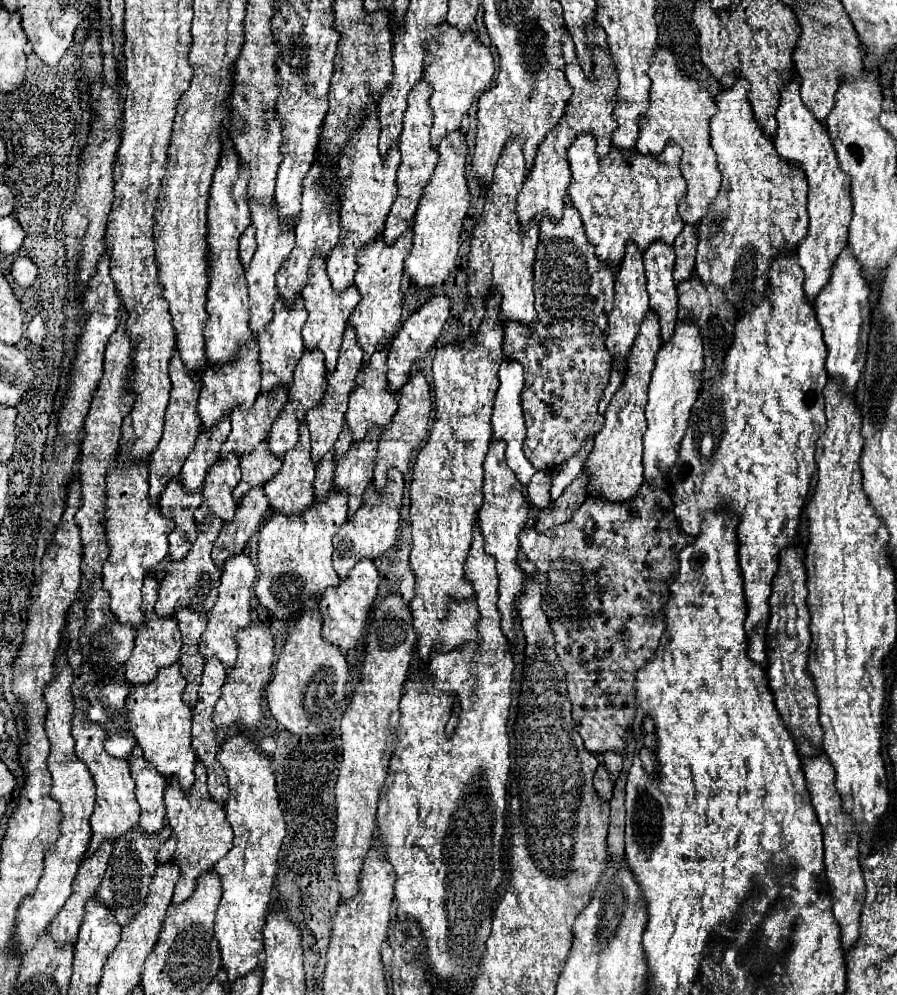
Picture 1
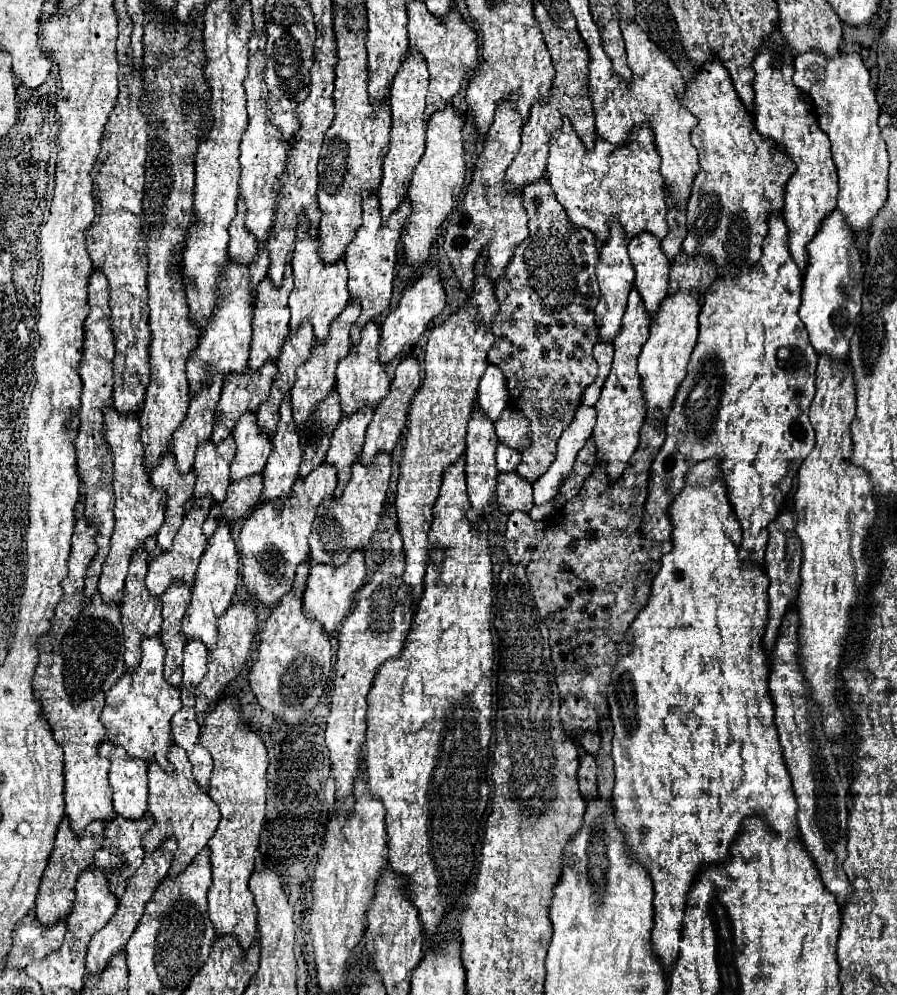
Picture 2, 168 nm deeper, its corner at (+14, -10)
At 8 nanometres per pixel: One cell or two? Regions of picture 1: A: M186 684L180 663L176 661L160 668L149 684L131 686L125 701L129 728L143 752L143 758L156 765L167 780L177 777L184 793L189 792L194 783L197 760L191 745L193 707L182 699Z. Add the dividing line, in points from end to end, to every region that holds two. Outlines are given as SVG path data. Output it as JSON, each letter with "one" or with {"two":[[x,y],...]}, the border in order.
{"A":"one"}

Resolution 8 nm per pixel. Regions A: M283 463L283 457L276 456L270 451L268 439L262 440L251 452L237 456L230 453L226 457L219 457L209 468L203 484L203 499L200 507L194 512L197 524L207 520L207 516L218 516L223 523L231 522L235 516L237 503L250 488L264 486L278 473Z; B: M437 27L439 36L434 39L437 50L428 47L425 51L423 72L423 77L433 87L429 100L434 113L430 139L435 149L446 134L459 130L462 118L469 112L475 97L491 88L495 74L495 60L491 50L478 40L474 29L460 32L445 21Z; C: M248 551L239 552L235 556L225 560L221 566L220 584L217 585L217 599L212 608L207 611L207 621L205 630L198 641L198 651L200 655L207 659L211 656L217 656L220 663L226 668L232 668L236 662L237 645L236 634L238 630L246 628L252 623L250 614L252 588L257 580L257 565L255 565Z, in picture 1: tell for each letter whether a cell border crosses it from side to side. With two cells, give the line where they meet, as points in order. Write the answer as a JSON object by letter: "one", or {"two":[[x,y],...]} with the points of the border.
{"A":{"two":[[239,456],[240,478],[232,490],[232,497],[236,503]]},"B":"one","C":"one"}

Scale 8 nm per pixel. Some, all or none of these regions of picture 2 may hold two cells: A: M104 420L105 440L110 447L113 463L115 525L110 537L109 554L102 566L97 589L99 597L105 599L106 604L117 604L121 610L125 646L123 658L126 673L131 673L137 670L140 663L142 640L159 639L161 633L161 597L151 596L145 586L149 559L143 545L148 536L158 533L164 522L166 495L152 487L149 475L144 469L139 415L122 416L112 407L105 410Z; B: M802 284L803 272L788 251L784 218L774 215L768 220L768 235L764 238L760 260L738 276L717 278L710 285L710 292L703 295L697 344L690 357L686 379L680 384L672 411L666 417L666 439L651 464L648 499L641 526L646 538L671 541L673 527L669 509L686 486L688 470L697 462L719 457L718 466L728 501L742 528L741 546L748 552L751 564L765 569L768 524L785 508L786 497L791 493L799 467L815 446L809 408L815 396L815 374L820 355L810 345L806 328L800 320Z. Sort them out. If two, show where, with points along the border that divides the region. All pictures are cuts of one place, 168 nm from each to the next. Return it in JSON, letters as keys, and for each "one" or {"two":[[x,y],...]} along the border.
{"A":{"two":[[142,547],[130,558],[119,607]]},"B":"one"}

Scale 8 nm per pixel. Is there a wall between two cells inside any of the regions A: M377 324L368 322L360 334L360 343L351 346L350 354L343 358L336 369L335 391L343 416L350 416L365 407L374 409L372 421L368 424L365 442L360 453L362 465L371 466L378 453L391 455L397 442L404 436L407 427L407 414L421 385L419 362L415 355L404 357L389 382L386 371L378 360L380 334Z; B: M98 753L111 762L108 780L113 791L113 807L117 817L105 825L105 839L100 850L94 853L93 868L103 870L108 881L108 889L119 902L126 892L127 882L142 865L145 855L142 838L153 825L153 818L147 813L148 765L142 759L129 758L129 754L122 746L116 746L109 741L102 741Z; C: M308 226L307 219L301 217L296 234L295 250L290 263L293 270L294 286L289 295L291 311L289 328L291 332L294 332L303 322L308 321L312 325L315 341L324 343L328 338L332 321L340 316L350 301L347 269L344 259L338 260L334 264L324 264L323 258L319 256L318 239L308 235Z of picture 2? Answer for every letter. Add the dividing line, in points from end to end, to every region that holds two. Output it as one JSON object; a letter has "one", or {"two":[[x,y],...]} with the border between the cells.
{"A":{"two":[[391,382],[388,386],[388,392],[375,406],[375,409]]},"B":{"two":[[147,813],[138,819],[128,819],[122,815],[117,815]]},"C":"one"}

